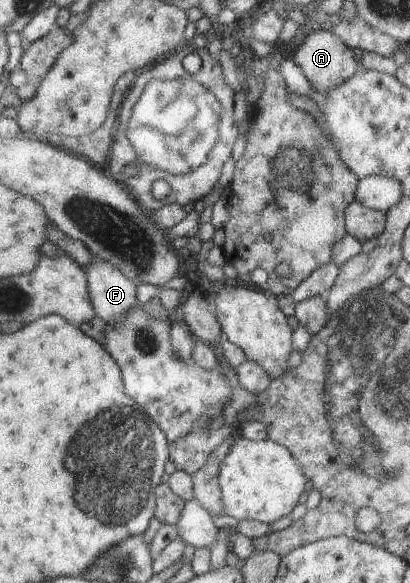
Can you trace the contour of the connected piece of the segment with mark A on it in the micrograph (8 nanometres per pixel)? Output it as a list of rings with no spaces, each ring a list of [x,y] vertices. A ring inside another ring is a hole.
[[[317,26],[316,30],[310,33],[296,50],[293,61],[300,66],[311,86],[326,95],[354,76],[358,68],[361,68],[354,61],[356,53],[357,51],[348,48],[337,36],[334,36],[330,29]]]

